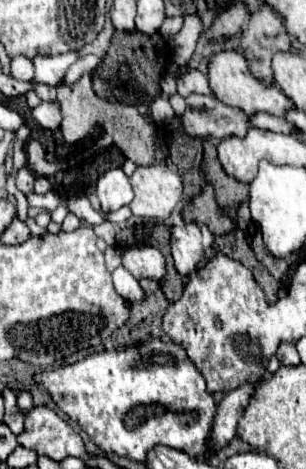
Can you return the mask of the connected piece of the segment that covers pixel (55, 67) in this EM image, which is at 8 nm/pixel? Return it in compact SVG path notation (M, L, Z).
M68 51L56 57L42 57L42 55L34 55L32 63L36 67L36 83L44 83L44 85L58 85L62 83L68 67L78 59L78 51Z

